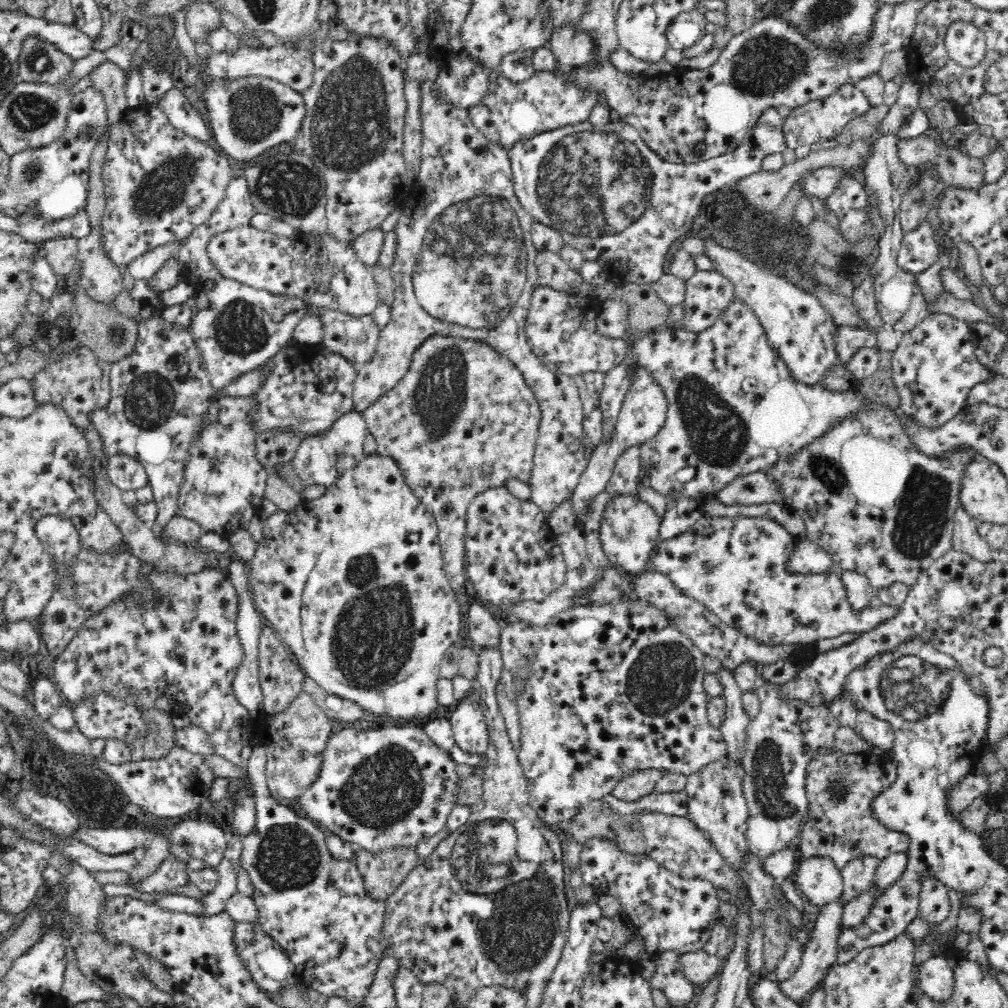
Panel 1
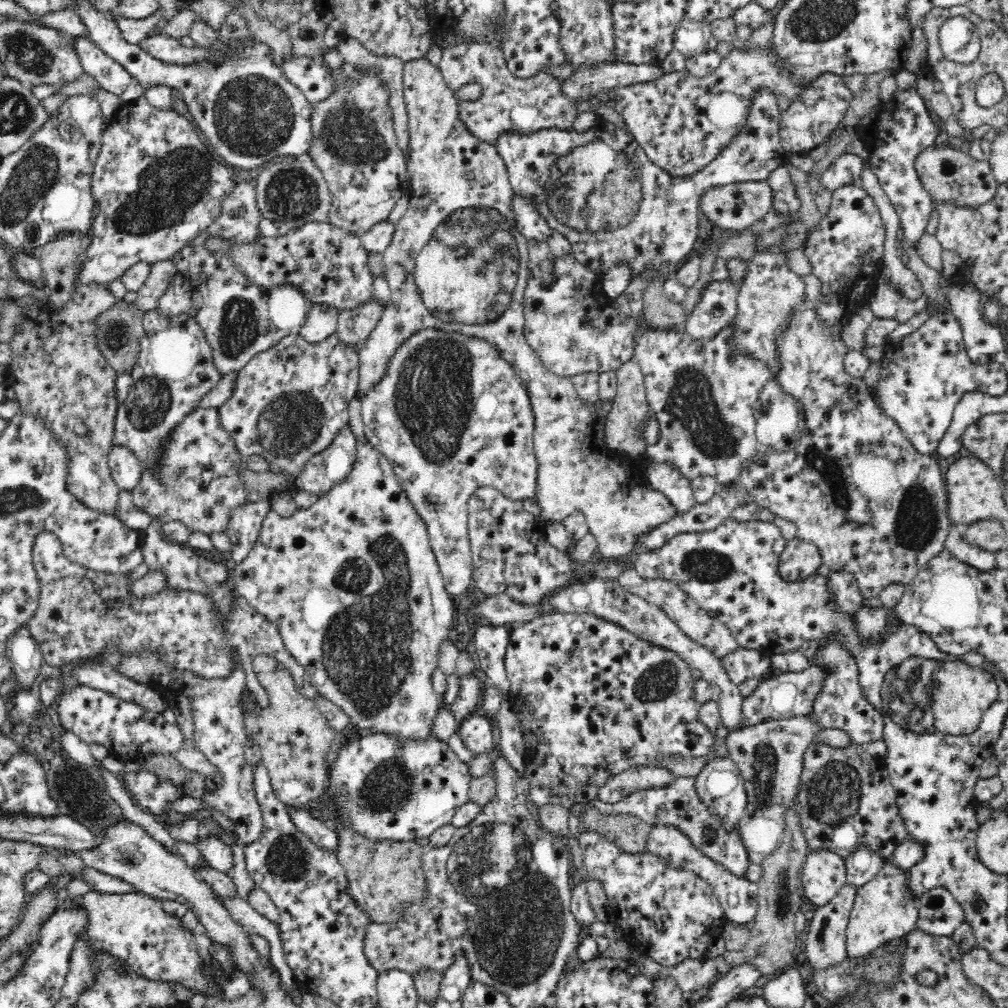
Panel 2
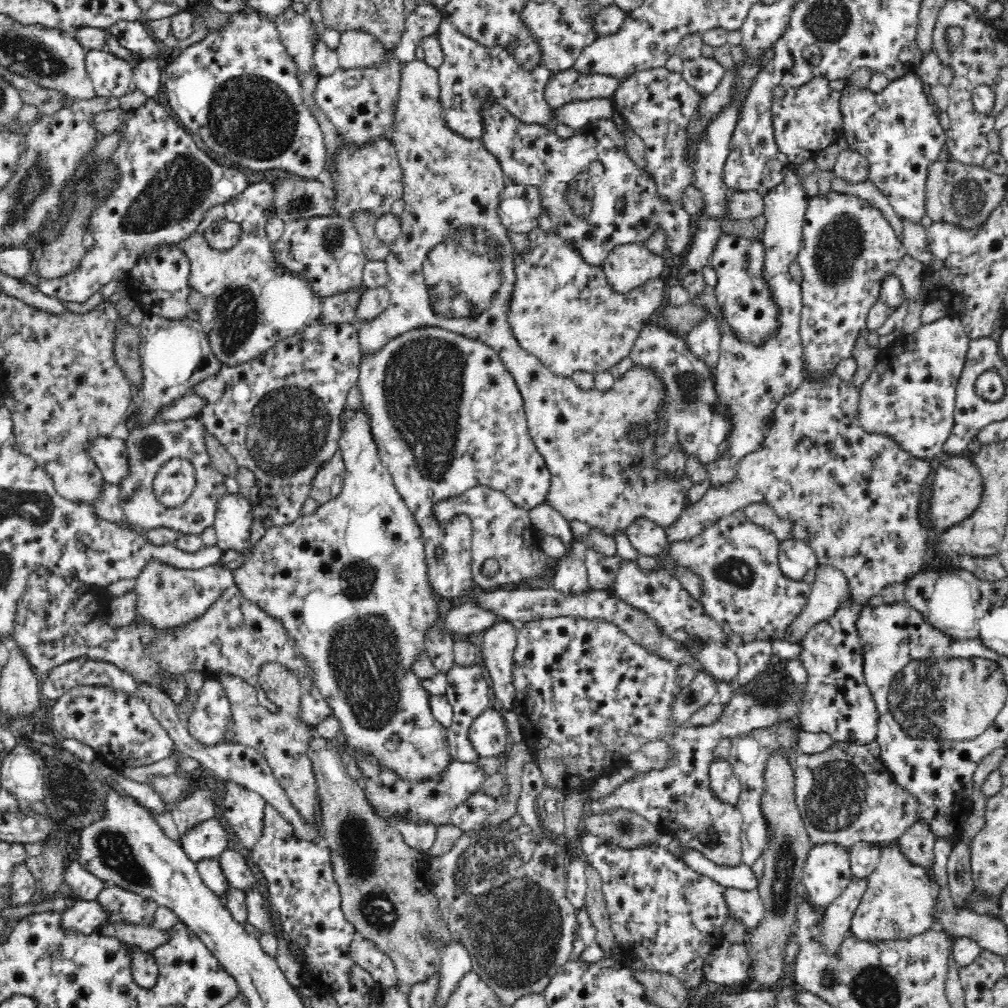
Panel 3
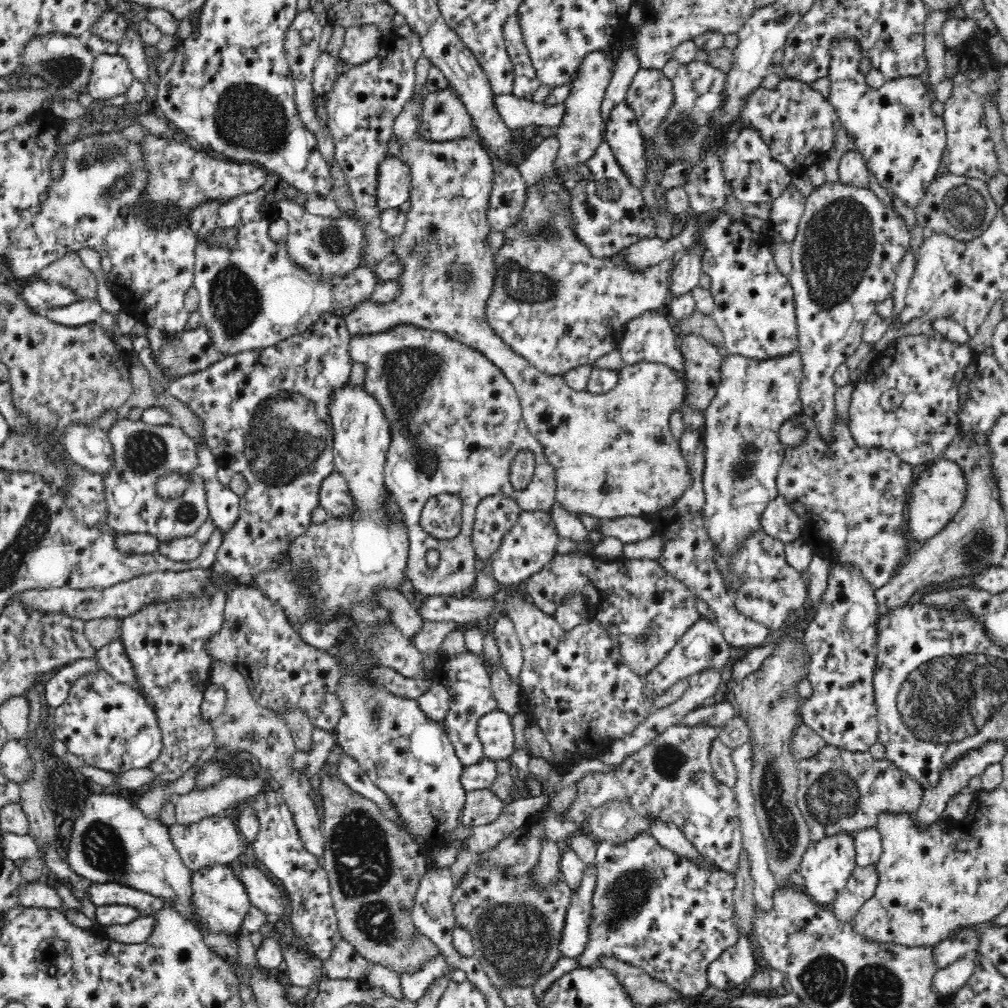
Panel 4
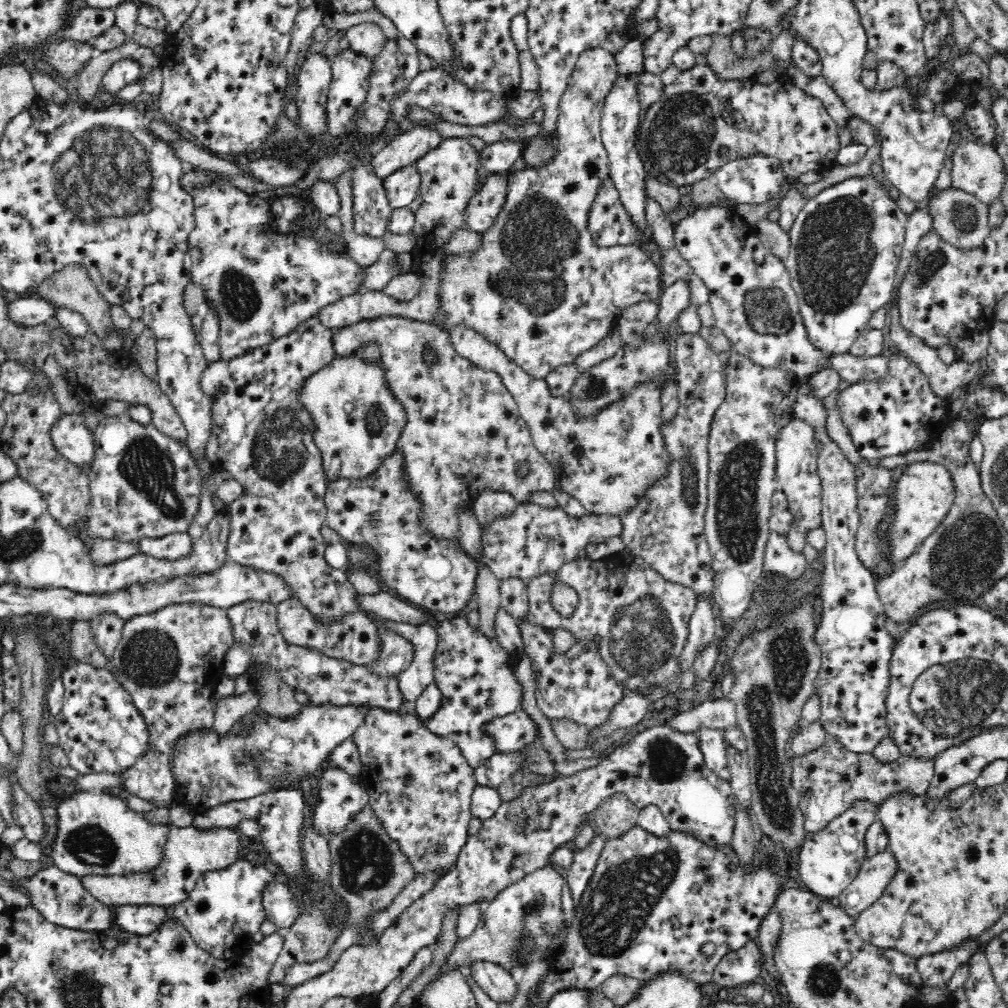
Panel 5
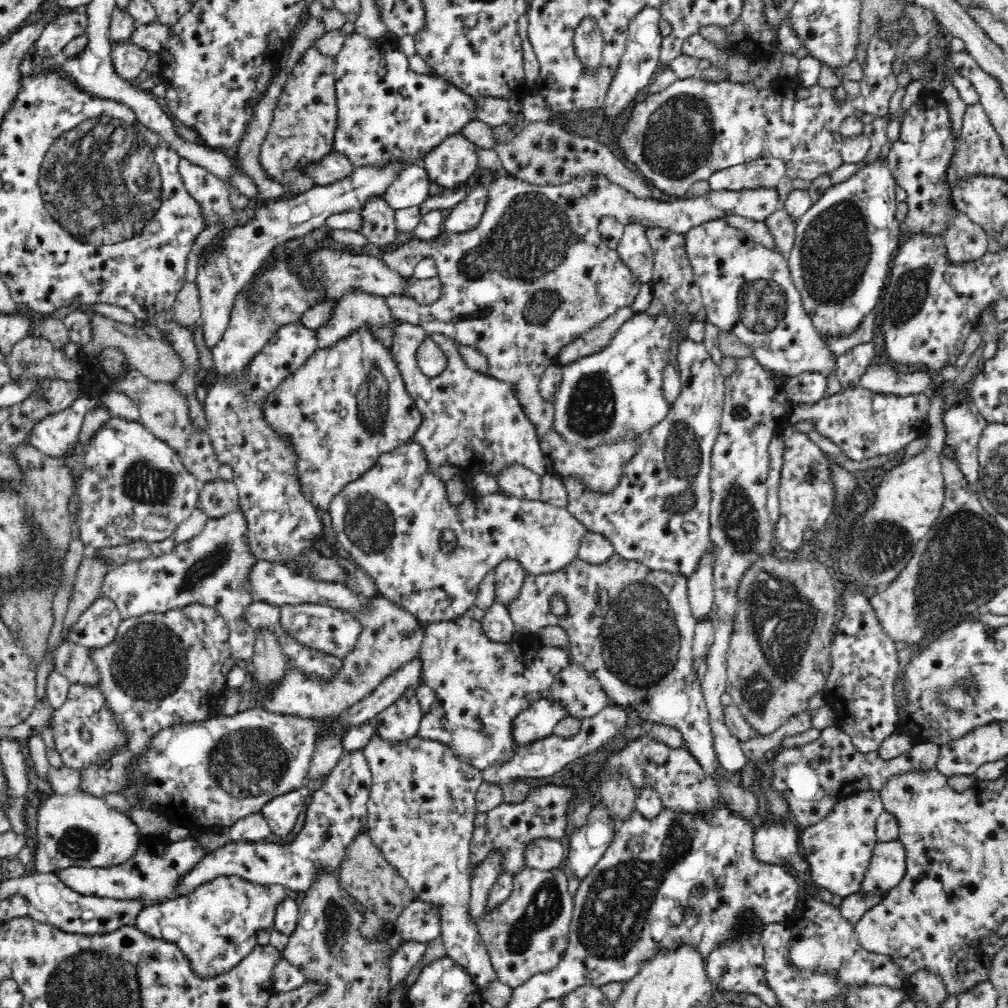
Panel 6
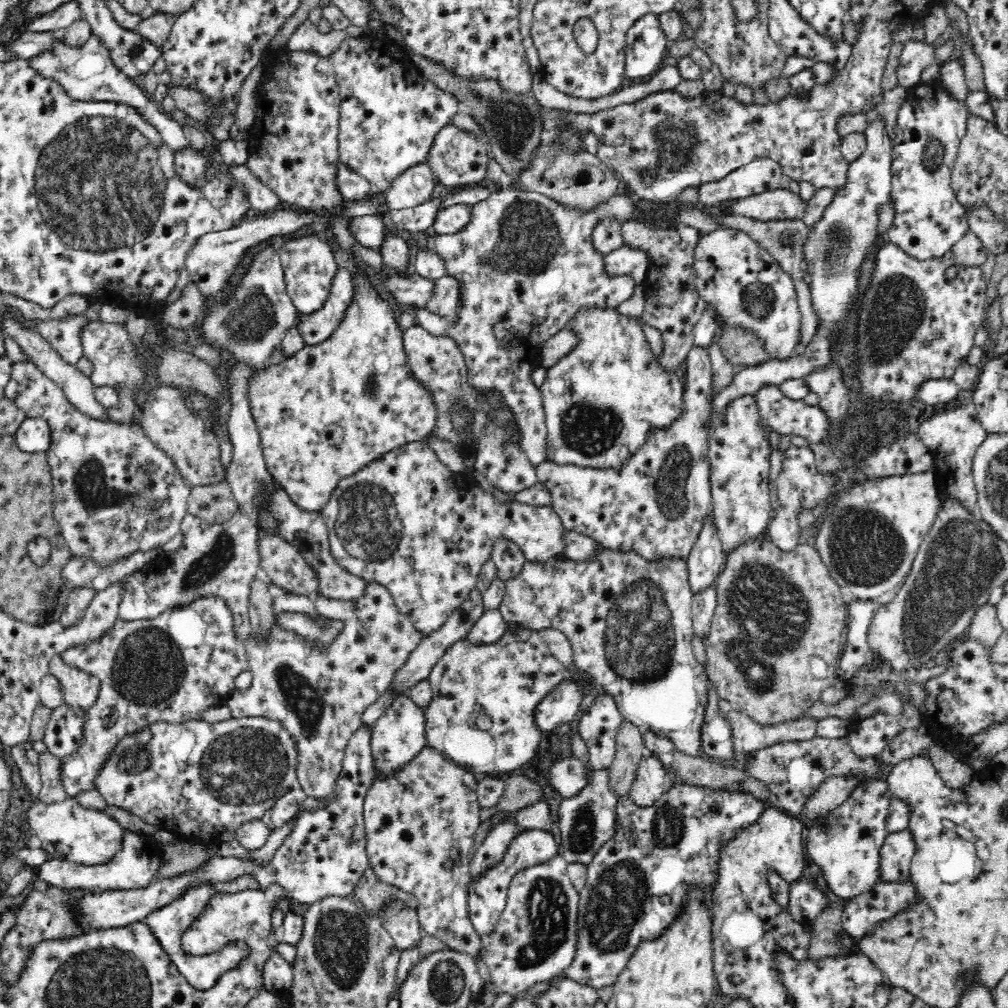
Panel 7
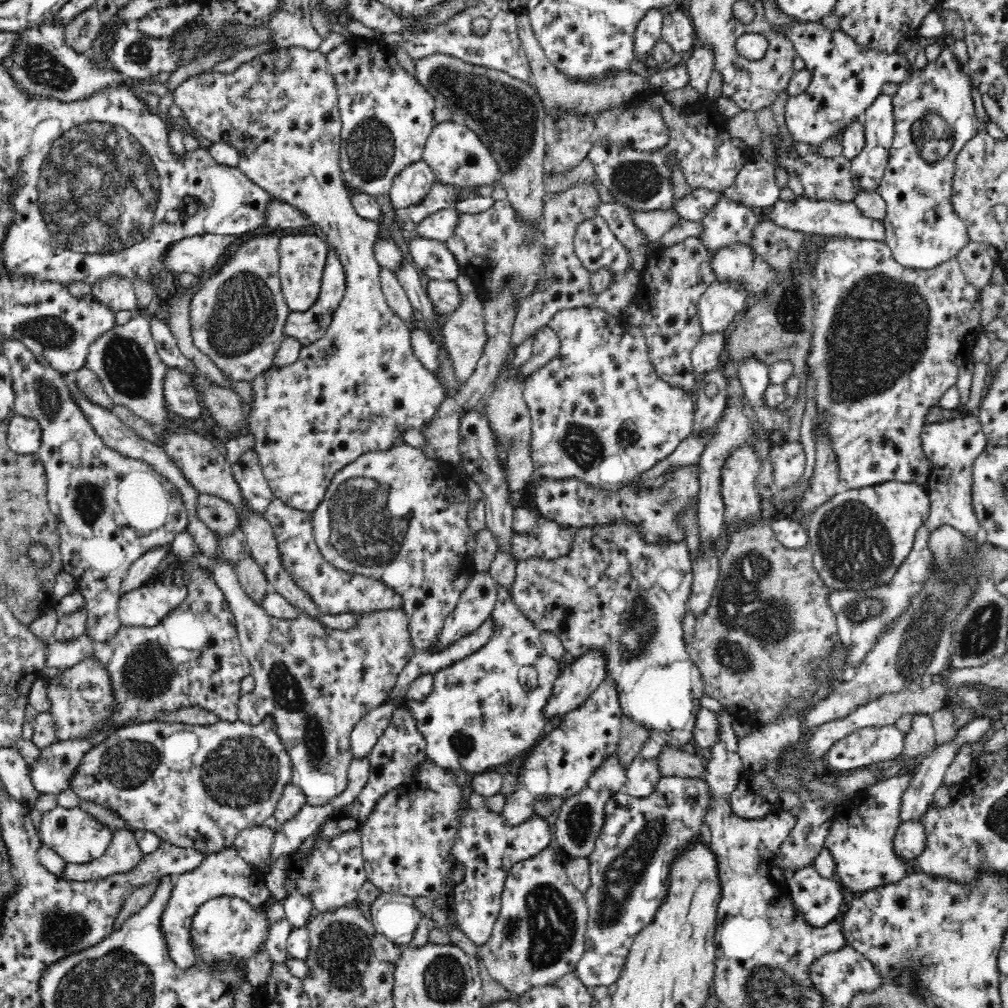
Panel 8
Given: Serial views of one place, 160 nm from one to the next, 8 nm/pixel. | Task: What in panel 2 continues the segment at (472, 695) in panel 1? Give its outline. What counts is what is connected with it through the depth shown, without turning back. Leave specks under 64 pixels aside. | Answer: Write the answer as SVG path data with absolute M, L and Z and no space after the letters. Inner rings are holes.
M474 712L459 722L457 733L470 752L492 754L494 751L492 729L490 721L484 715L478 715Z

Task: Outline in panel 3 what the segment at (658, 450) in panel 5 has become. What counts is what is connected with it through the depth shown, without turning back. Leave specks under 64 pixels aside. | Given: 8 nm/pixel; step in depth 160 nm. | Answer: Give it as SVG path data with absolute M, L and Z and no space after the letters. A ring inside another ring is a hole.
M415 58L402 63L399 76L398 100L390 136L396 147L397 159L399 160L402 169L402 200L405 201L405 207L399 216L401 234L396 242L389 246L390 251L385 258L385 265L387 266L387 273L389 274L389 284L386 287L389 290L390 303L386 307L386 310L384 310L376 320L364 322L364 324L357 324L362 358L366 359L371 355L380 353L382 349L394 340L394 338L398 338L398 335L422 327L438 327L444 330L456 331L456 333L466 335L468 338L480 339L481 342L488 344L488 346L498 352L500 359L503 361L510 374L512 374L518 389L521 391L531 439L539 453L543 456L543 460L550 473L550 488L548 488L545 502L548 506L557 510L567 521L582 522L586 526L589 526L589 530L599 530L599 532L605 534L608 538L614 538L614 540L616 534L626 535L628 528L634 525L638 521L638 518L645 518L645 520L650 520L663 527L672 526L672 524L674 524L674 522L681 516L684 507L688 503L687 493L690 490L690 486L692 486L692 480L687 478L686 474L684 474L684 478L680 478L680 480L668 480L663 476L659 476L657 470L653 467L653 462L658 456L655 456L655 454L651 452L651 448L653 446L655 434L658 432L658 423L656 423L656 420L658 420L658 416L660 416L660 406L662 406L661 398L664 397L662 385L656 381L656 377L654 377L652 373L648 373L644 368L637 365L621 380L616 381L614 387L610 391L601 392L594 388L591 390L582 390L570 377L562 377L554 372L550 372L549 368L546 367L540 359L534 356L534 354L530 354L524 350L521 343L516 338L516 335L514 335L510 321L508 321L510 310L512 310L512 305L510 304L512 304L512 298L514 298L514 295L512 294L514 288L516 288L517 274L516 263L514 262L516 261L516 254L518 252L514 249L514 241L510 239L510 230L506 228L506 225L504 225L502 219L500 219L500 215L498 215L501 192L504 190L504 186L506 186L507 177L505 176L501 165L498 163L498 160L485 147L480 138L464 138L464 136L460 135L458 131L454 131L454 129L446 123L444 109L442 108L444 108L444 103L442 103L442 99L440 99L440 79L438 79L437 68L428 65L425 60L417 60ZM644 422L647 422L649 428L653 430L652 436L650 436L646 442L631 442L627 437L627 432L630 432L632 426L644 424Z

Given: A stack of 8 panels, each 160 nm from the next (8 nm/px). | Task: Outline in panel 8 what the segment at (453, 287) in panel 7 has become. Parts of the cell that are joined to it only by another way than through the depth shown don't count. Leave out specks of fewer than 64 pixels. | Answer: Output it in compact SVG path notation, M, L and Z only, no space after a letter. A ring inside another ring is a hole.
M459 274L453 281L455 290L459 294L457 305L449 313L440 314L439 326L443 342L449 351L449 358L453 361L456 391L461 391L462 386L475 372L477 362L484 352L486 333L484 317L482 317L483 303L479 298L474 283L469 276Z

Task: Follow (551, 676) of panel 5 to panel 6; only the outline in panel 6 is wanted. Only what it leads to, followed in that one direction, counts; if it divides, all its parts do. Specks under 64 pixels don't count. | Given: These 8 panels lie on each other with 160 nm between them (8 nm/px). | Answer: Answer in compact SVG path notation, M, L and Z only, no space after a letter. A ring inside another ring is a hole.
M514 560L500 562L494 571L497 600L508 607L514 602L514 598L518 598L527 574ZM572 659L554 675L547 698L580 722L596 716L610 704L610 697L596 675Z

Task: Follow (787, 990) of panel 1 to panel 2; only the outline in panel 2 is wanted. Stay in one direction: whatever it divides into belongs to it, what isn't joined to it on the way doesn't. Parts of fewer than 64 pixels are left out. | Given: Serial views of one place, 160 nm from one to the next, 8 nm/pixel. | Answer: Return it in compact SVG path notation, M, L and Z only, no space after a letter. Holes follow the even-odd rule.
M852 885L843 888L825 906L818 907L814 911L808 934L806 934L806 960L810 964L810 969L814 971L824 971L841 965L847 956L847 934L846 927L849 921L849 914L852 910L856 898L857 889Z

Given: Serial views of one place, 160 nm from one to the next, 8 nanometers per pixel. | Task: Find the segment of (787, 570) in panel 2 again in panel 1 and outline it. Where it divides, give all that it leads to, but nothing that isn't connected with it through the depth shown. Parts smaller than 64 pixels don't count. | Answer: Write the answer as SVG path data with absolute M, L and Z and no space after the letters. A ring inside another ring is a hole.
M803 537L788 562L788 569L820 575L826 573L832 563L834 562L830 554L814 543L812 539Z

